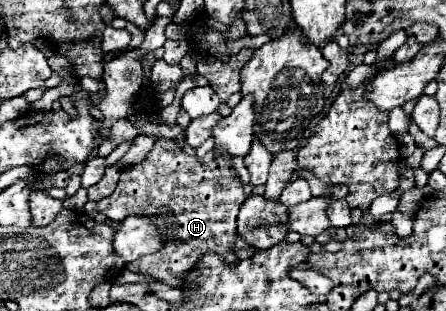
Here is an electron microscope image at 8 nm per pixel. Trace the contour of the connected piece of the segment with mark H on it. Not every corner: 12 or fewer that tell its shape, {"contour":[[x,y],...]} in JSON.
{"contour":[[157,137],[97,213],[147,215],[163,249],[127,263],[171,287],[205,251],[237,259],[247,199],[229,155]]}

